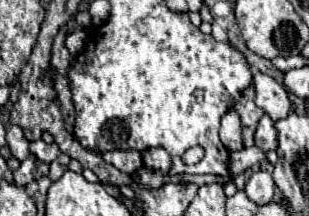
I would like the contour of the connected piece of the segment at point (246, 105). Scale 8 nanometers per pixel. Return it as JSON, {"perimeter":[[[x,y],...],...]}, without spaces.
{"perimeter":[[[248,87],[242,93],[242,99],[234,105],[240,121],[242,121],[242,139],[244,139],[244,147],[252,147],[254,145],[254,133],[258,127],[258,121],[262,119],[264,111],[260,107],[256,107],[254,103],[254,89]]]}

